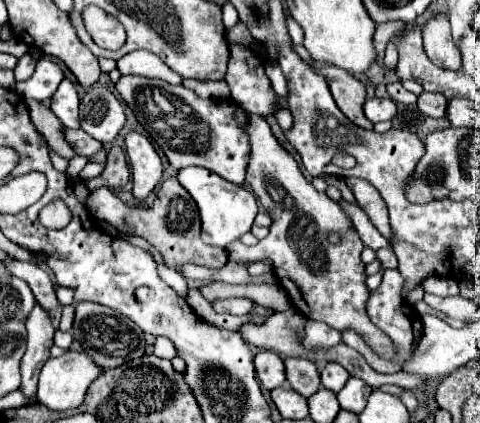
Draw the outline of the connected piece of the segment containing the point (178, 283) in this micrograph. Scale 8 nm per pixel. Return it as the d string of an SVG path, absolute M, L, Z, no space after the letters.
M159 266L157 268L161 278L181 296L181 298L187 298L187 284L185 284L185 278L179 274L179 272L173 272L171 268L165 268L165 266Z

